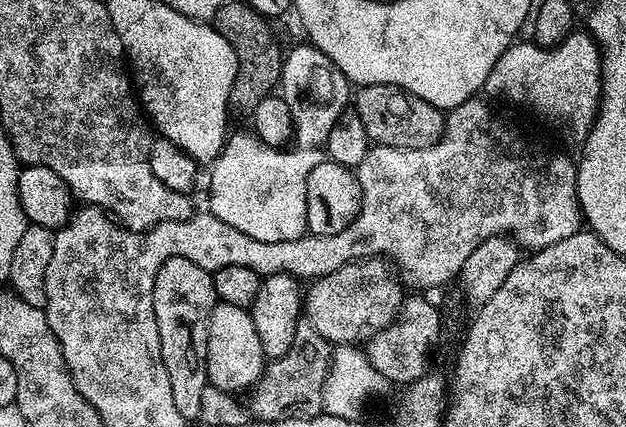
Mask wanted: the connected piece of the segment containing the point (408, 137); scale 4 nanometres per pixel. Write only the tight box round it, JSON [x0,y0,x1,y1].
[354,84,445,148]

